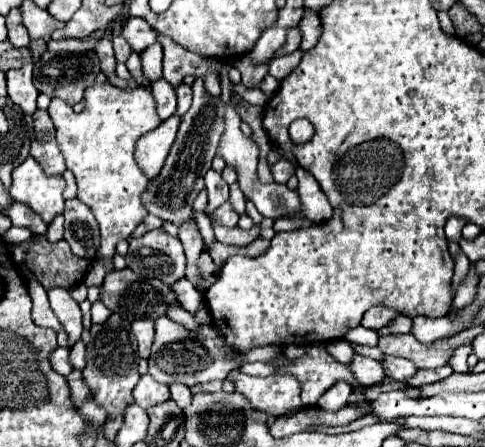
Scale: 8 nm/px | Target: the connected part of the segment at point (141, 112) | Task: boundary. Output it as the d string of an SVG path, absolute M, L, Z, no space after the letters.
M94 82L86 88L84 102L86 108L76 114L64 100L52 98L48 114L54 122L66 168L76 176L78 200L90 206L100 224L100 250L84 278L84 284L102 286L106 274L114 270L112 258L116 254L116 244L128 238L148 214L146 206L142 204L142 194L148 186L148 178L136 166L134 148L140 136L156 130L162 120L158 118L152 90L142 86L134 90L120 90L110 82Z

